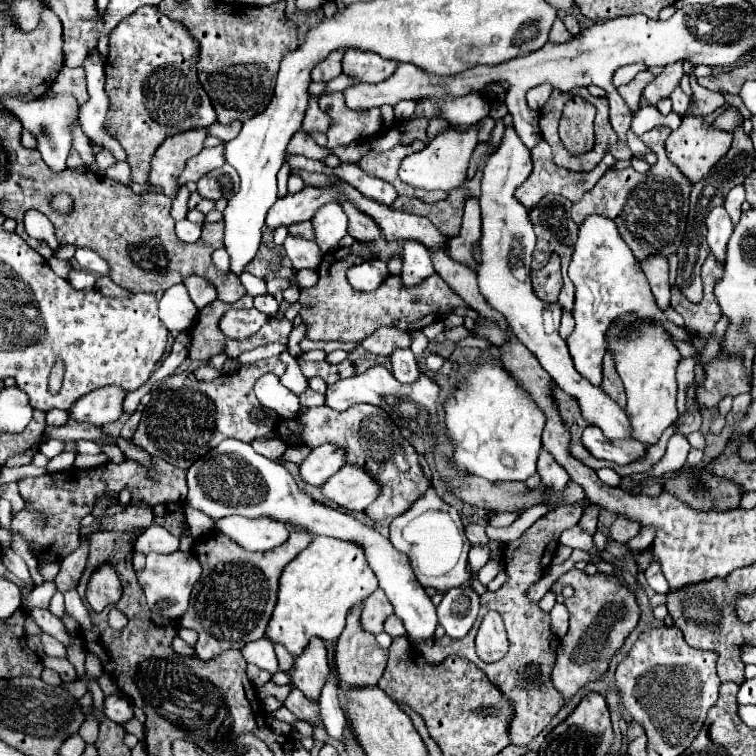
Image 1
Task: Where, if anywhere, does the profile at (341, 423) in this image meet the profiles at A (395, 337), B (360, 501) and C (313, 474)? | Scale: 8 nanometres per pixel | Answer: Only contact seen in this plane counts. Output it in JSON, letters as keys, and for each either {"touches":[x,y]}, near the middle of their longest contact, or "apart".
{"A":"apart","B":{"touches":[372,478]},"C":{"touches":[335,445]}}

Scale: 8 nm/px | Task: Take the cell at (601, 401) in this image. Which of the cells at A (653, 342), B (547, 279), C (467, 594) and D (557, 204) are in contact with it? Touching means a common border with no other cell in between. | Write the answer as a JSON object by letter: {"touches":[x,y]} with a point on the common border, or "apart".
{"A":{"touches":[630,423]},"B":{"touches":[535,294]},"C":"apart","D":{"touches":[535,237]}}

